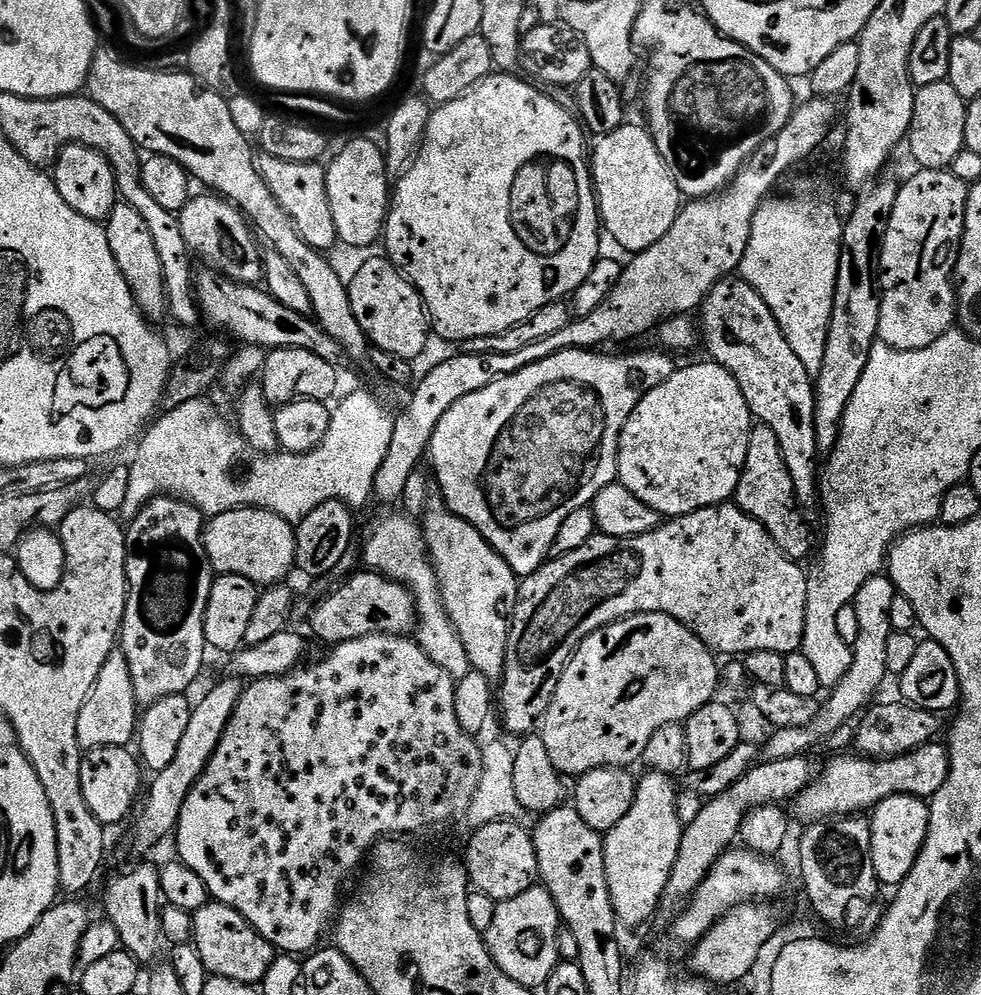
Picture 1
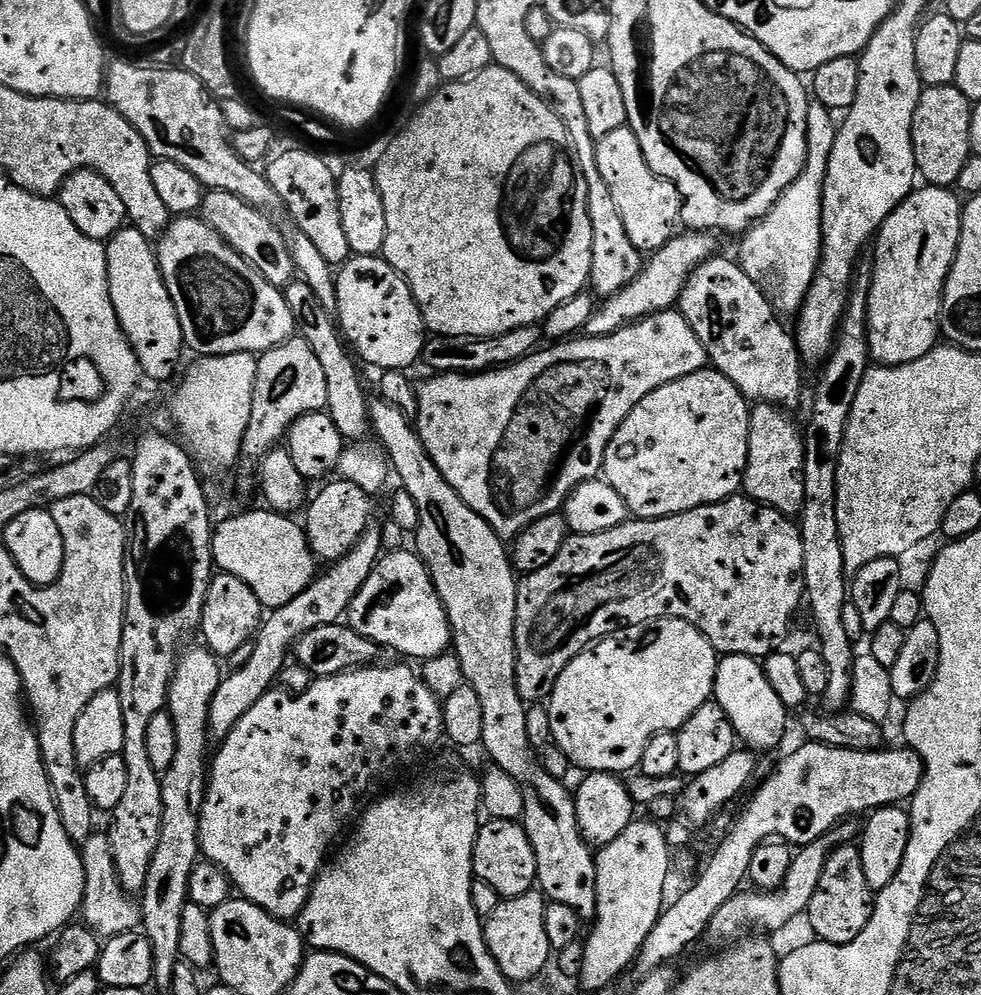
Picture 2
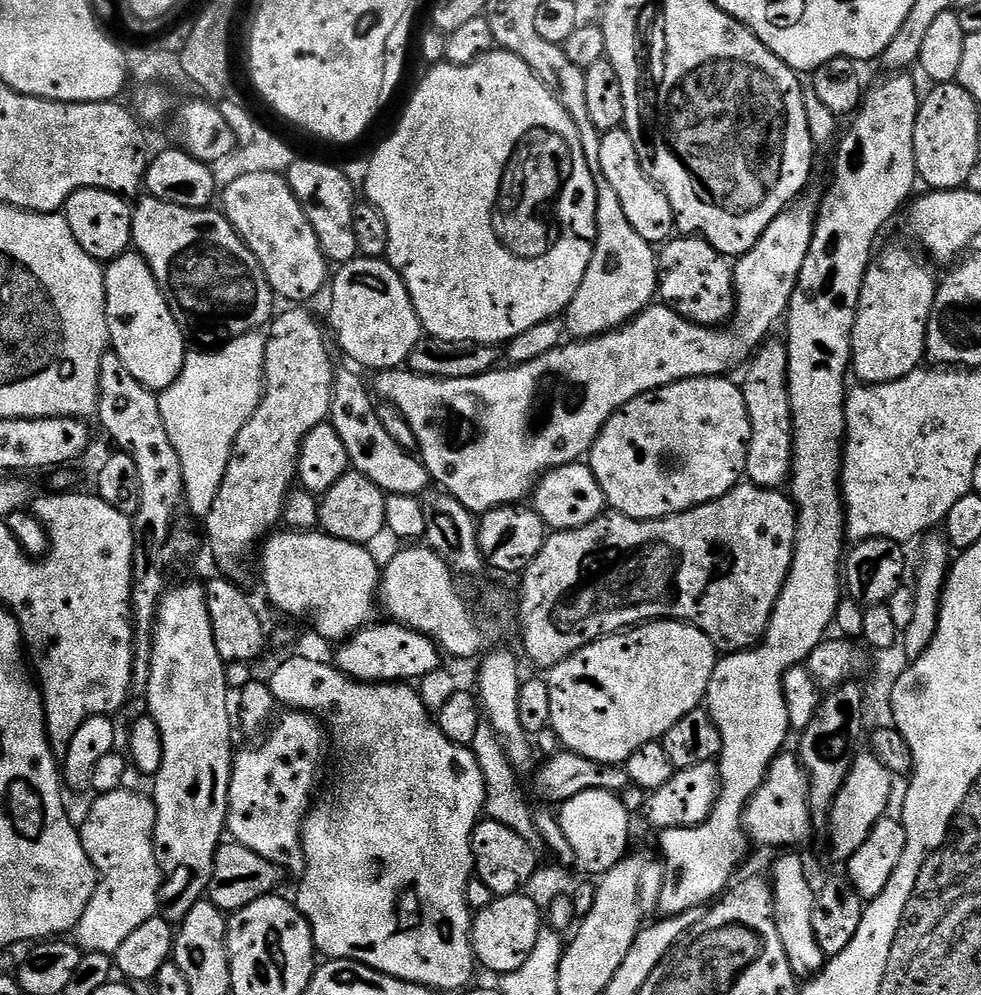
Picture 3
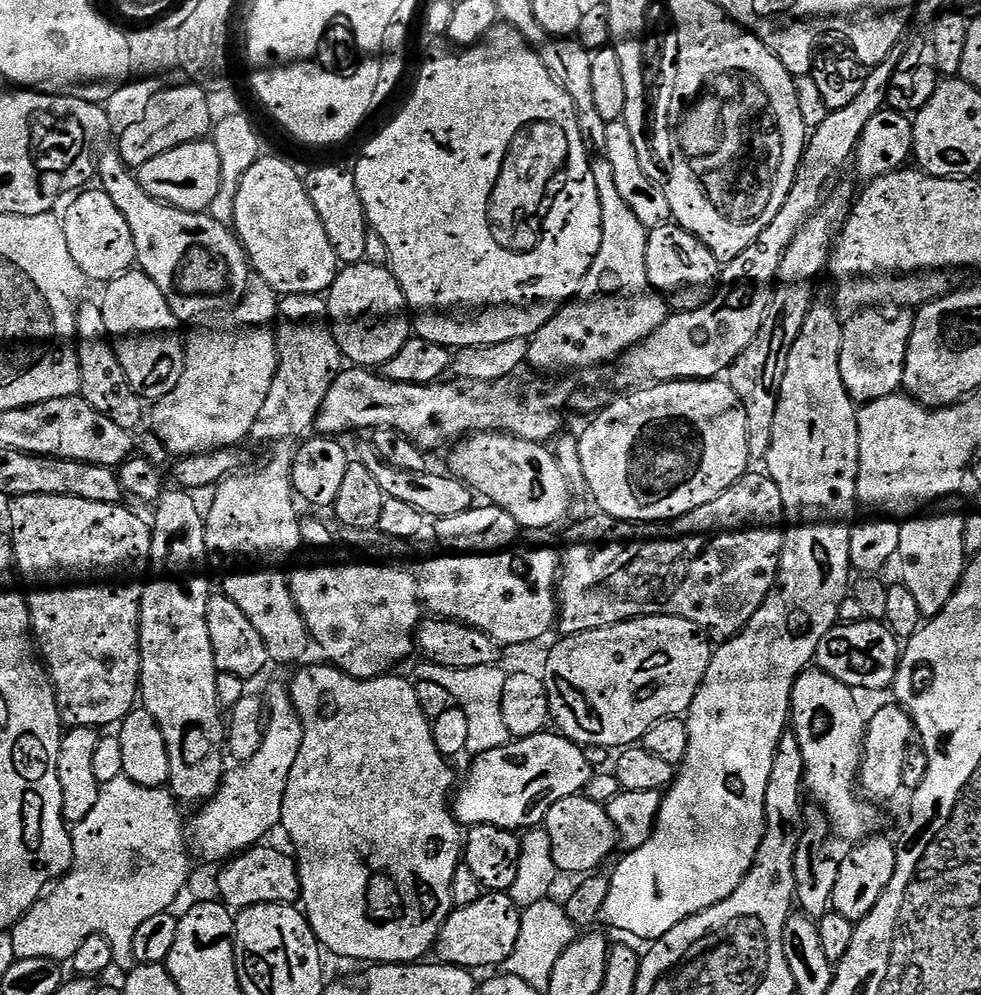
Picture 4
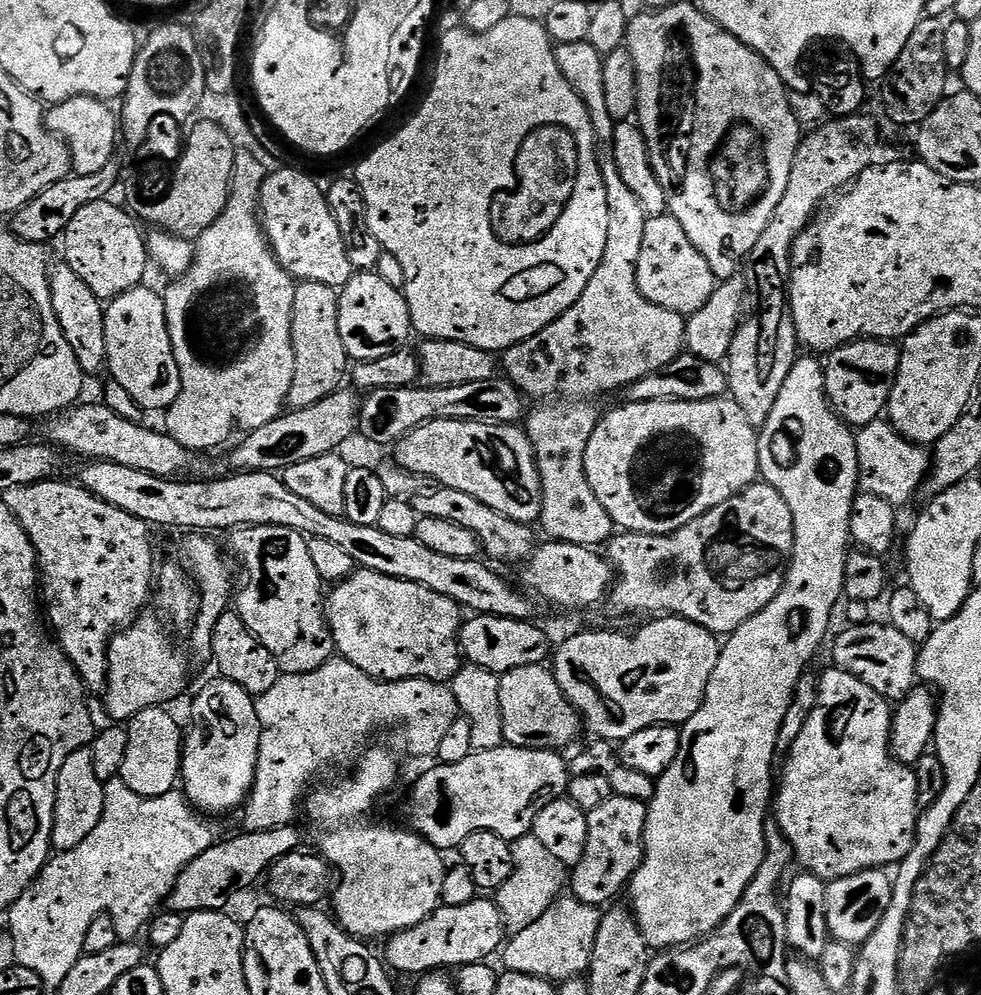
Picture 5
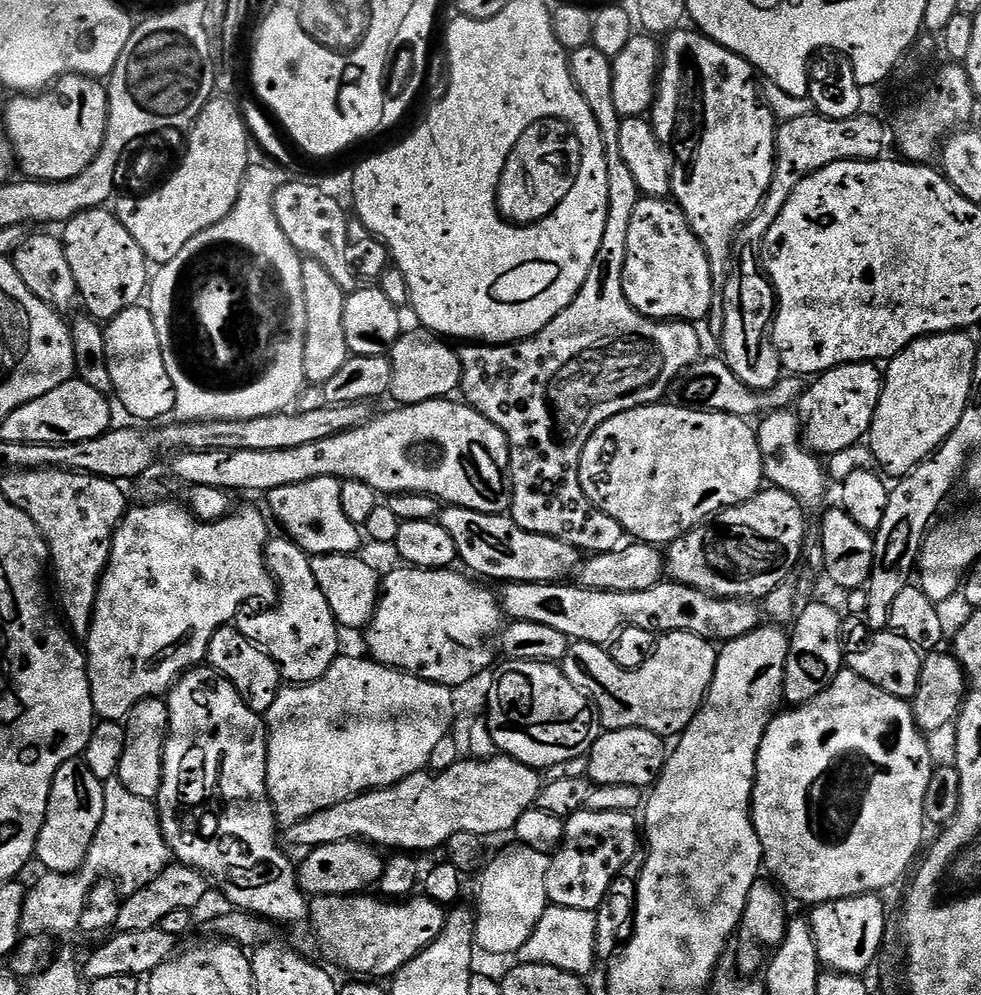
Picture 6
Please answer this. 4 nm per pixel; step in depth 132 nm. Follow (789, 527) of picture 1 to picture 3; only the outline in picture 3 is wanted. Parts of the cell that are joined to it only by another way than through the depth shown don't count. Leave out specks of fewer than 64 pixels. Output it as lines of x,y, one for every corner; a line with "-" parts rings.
769,338
756,349
746,365
742,391
750,418
750,442
746,476
759,488
783,489
792,474
792,411
788,393
788,346
783,339

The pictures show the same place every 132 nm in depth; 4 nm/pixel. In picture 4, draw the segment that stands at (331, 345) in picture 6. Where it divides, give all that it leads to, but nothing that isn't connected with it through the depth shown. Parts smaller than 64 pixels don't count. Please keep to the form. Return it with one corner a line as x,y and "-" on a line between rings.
298,294
279,301
278,323
274,328
277,372
254,422
251,439
299,441
313,431
316,415
342,368
340,348
328,323
328,301
323,295

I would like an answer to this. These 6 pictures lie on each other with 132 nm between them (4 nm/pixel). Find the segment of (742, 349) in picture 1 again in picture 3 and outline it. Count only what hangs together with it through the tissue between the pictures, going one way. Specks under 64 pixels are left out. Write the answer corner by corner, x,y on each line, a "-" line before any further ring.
698,236
673,238
658,252
658,296
667,307
694,324
723,325
736,311
733,261

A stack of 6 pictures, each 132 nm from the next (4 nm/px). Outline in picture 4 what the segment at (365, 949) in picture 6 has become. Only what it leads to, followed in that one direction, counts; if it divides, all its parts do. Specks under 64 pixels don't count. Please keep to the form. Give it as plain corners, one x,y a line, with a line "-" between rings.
506,892
481,895
474,906
453,910
436,937
435,959
442,964
453,964
455,968
469,970
501,966
514,953
518,943
521,911

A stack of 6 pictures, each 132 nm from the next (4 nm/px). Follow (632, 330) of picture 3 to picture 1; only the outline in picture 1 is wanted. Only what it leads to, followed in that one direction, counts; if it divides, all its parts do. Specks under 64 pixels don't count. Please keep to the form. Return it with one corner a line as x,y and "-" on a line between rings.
566,349
544,361
534,362
533,365
526,366
525,369
520,369
509,376
500,376
484,389
476,390
458,399
458,402
454,403
454,406
451,406
450,410
442,416
433,432
427,455
430,459
432,458
432,468
436,471
435,483
438,485
439,495
444,497
452,512
469,520
478,530
478,534
482,534
482,538
486,538
486,542
490,542
490,546
494,546
494,550
502,554
502,558
510,566
510,570
514,570
518,578
534,574
543,566
545,560
549,559
554,546
554,538
558,538
558,529
567,516
574,514
574,510
589,507
592,499
600,491
606,486
617,483
616,455
620,449
620,435
634,406
638,406
638,402
646,393
654,390
654,386
662,386
662,382
666,382
666,378
670,378
670,374
678,367
677,361
672,361
675,359
664,350
624,352
621,356
615,356
614,353
606,351
608,350

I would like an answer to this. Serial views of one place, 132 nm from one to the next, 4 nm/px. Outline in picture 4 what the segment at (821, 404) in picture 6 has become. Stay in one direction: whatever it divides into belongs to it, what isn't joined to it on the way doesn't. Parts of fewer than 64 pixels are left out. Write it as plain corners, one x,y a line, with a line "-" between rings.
860,310
853,320
845,319
842,338
842,382
853,404
863,406
887,396
897,395
904,383
904,367
908,353
908,339
912,333
912,320
891,320
880,310

